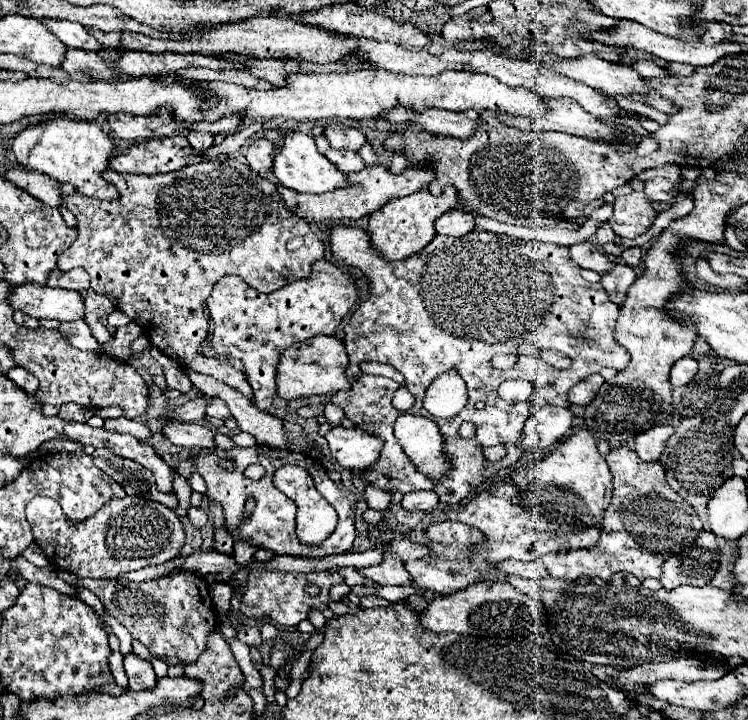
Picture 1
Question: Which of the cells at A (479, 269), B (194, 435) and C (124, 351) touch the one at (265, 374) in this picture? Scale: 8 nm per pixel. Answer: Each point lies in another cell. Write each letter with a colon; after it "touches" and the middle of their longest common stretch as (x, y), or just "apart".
A: touches (341, 265)
B: apart
C: apart

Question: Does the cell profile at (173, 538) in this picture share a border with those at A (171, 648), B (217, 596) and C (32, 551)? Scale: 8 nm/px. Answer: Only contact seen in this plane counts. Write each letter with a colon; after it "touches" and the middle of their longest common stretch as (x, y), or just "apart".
A: touches (89, 577)
B: apart
C: touches (42, 551)

